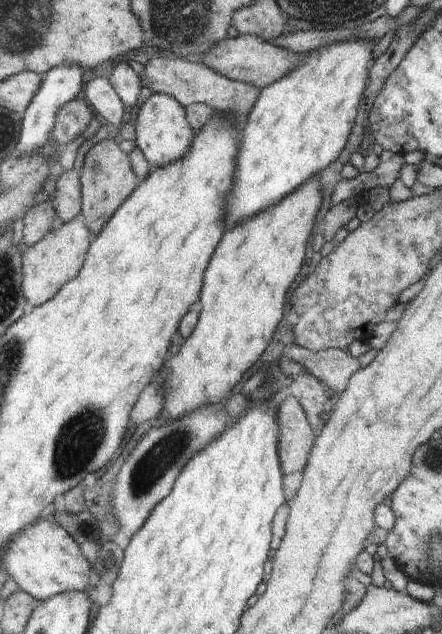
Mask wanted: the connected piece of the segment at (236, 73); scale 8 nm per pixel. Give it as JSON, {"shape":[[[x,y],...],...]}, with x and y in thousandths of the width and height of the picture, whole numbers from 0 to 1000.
{"shape":[[[550,54],[534,60],[500,63],[489,74],[477,74],[473,80],[464,82],[464,90],[457,90],[452,95],[455,99],[475,106],[477,110],[498,115],[520,126],[572,132],[577,137],[593,140],[649,118],[688,87],[679,88],[658,84],[645,76],[593,63],[586,57]]]}

